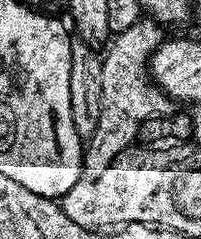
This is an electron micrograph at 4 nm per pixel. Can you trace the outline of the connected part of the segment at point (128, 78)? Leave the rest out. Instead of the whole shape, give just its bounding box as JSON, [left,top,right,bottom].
[83,18,175,177]

